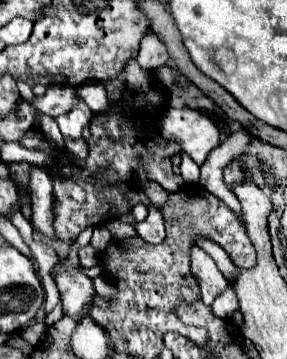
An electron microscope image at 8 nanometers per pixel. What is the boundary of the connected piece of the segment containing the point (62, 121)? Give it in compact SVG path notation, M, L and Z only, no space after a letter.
M80 98L80 104L76 104L76 108L72 108L72 112L66 112L66 114L58 116L56 122L58 122L58 126L60 126L60 130L66 138L80 138L80 132L90 122L92 114L94 112Z

